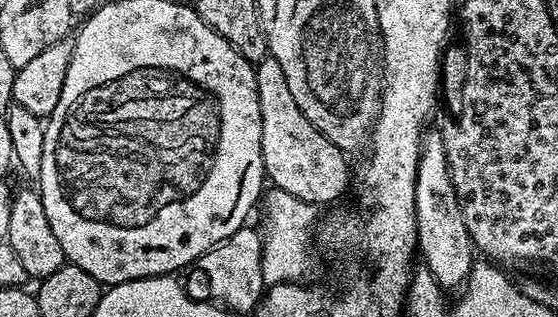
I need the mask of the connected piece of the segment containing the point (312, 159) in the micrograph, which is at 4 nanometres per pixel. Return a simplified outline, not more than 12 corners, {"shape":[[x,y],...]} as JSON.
{"shape":[[272,57],[255,63],[267,181],[323,207],[344,151],[302,114]]}

